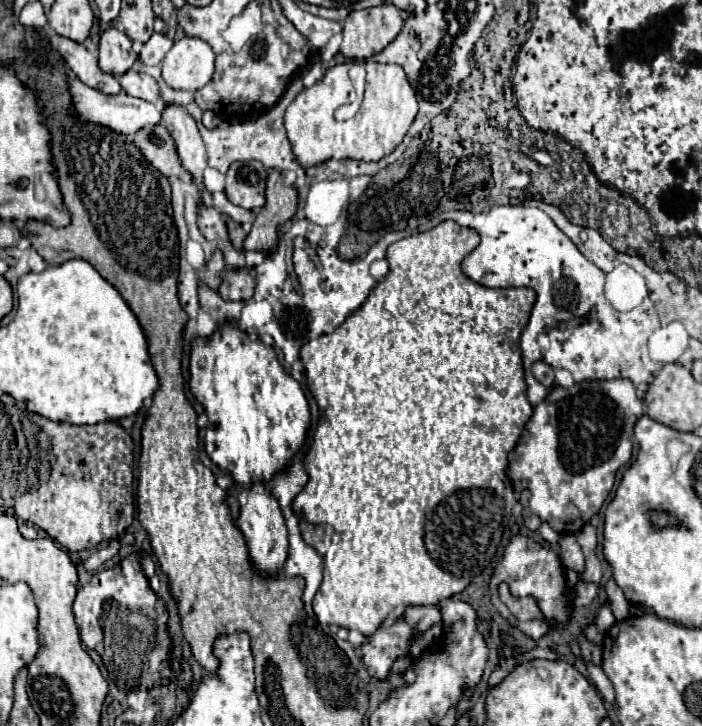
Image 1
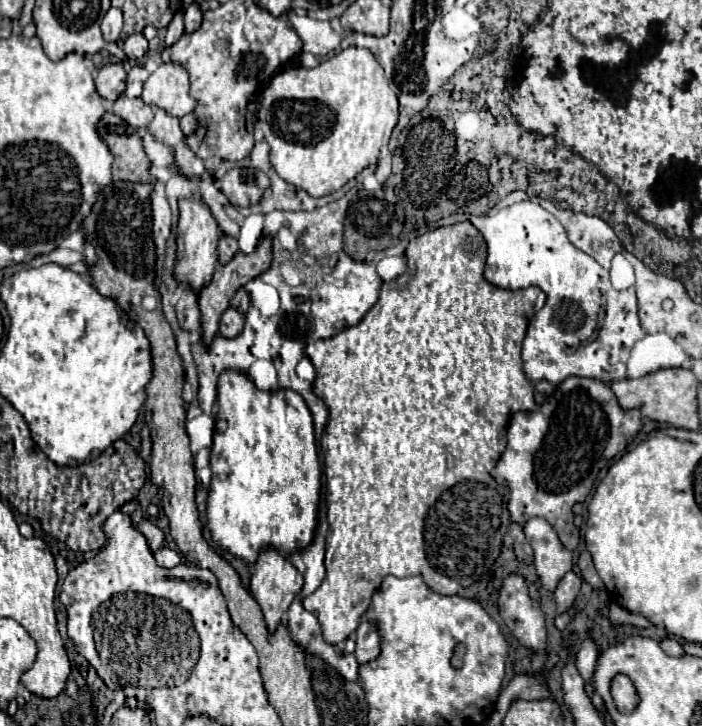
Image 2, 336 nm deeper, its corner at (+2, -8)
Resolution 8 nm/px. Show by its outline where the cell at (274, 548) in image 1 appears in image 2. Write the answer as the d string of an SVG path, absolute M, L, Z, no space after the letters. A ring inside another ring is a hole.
M264 549L258 555L258 561L254 563L254 573L252 573L252 581L250 581L250 593L254 595L254 599L258 601L262 613L264 613L264 621L268 625L268 631L272 633L276 629L276 625L284 619L284 613L288 611L292 599L300 593L302 589L302 575L298 573L298 569L276 549Z

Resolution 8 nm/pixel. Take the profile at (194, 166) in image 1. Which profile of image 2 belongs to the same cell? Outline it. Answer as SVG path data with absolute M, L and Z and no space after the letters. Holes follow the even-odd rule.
M180 199L180 221L178 221L178 253L176 253L176 269L174 275L178 281L186 281L192 289L202 289L210 279L218 263L218 239L220 227L216 217L210 213L208 205L200 199Z

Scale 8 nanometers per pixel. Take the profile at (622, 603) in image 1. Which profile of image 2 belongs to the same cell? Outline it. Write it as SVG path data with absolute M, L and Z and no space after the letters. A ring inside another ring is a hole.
M662 639L662 641L660 641L660 647L662 647L664 653L668 653L668 655L672 655L672 657L684 655L682 645L680 645L676 639Z

